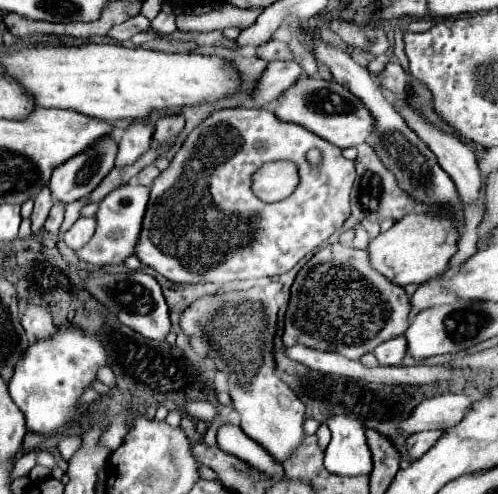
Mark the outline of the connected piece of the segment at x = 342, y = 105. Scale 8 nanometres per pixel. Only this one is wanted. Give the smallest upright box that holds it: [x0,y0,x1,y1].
[274,78,374,148]

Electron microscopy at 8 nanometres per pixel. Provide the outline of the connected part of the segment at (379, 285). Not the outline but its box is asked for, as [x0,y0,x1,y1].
[282,244,410,360]

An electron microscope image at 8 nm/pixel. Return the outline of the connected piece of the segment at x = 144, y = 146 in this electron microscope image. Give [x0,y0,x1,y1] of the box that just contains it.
[116,124,154,166]

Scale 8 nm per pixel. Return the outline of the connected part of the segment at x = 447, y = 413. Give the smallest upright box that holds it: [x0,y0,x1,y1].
[400,394,476,436]

